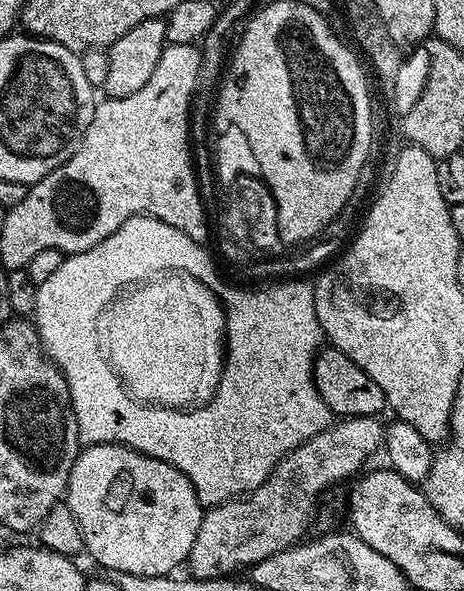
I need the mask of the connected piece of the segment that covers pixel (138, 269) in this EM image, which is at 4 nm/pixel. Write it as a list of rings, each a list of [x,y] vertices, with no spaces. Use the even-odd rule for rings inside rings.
[[[134,215],[129,217],[129,221],[125,221],[125,225],[121,225],[121,229],[113,229],[113,233],[109,233],[109,237],[105,237],[105,241],[97,241],[97,245],[93,245],[93,249],[85,249],[76,255],[68,255],[64,258],[63,263],[50,275],[49,281],[38,284],[35,293],[35,314],[33,322],[35,324],[35,332],[39,334],[39,345],[43,352],[47,354],[48,359],[58,367],[59,372],[67,379],[69,385],[69,393],[71,394],[71,408],[75,414],[75,420],[79,426],[79,442],[83,445],[90,445],[92,443],[120,443],[123,447],[131,447],[135,451],[140,451],[142,455],[149,457],[157,457],[157,461],[165,461],[169,465],[173,465],[177,469],[181,469],[181,473],[185,473],[185,477],[189,477],[189,481],[193,485],[193,489],[197,493],[199,502],[203,504],[204,508],[215,507],[219,503],[228,503],[231,499],[237,499],[241,495],[246,495],[247,492],[257,489],[269,477],[269,473],[279,464],[280,461],[288,455],[292,449],[299,447],[305,441],[309,441],[317,433],[321,433],[326,427],[331,426],[333,416],[331,410],[325,405],[325,401],[319,396],[319,387],[315,384],[315,357],[321,350],[321,340],[324,338],[323,330],[319,328],[317,321],[317,309],[315,308],[315,287],[312,284],[303,282],[302,278],[291,277],[286,281],[275,281],[272,287],[263,287],[260,291],[246,291],[243,287],[230,287],[225,280],[219,276],[219,271],[215,268],[215,263],[211,260],[211,255],[207,252],[208,248],[204,244],[193,241],[193,237],[189,237],[185,233],[181,233],[181,229],[173,229],[173,225],[165,225],[165,221],[154,219],[151,215]],[[199,361],[227,361],[227,379],[223,379],[223,391],[219,391],[219,399],[215,399],[215,403],[211,403],[211,407],[207,407],[207,411],[195,411],[195,415],[171,415],[171,411],[145,411],[153,405],[183,405],[183,403],[191,403],[195,397],[199,397],[199,393],[205,391],[205,387],[201,387],[197,383],[197,375],[199,375]],[[285,403],[299,403],[297,409],[297,423],[287,427],[285,423],[279,423],[279,415],[285,413]]]

